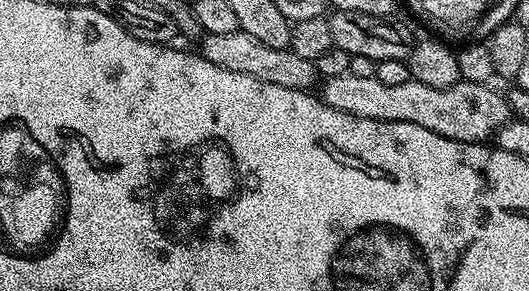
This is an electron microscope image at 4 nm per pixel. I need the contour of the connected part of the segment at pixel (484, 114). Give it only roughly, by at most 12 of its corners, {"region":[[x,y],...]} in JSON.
{"region":[[343,72],[322,99],[358,118],[414,122],[478,144],[510,118],[488,84]]}

